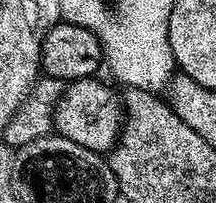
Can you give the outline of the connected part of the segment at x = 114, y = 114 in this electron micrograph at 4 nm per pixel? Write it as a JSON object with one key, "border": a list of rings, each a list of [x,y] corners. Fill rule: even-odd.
{"border":[[[97,77],[72,80],[53,106],[53,131],[67,137],[67,141],[75,141],[75,145],[83,145],[91,153],[108,152],[121,134],[123,122],[122,100],[99,80]]]}

